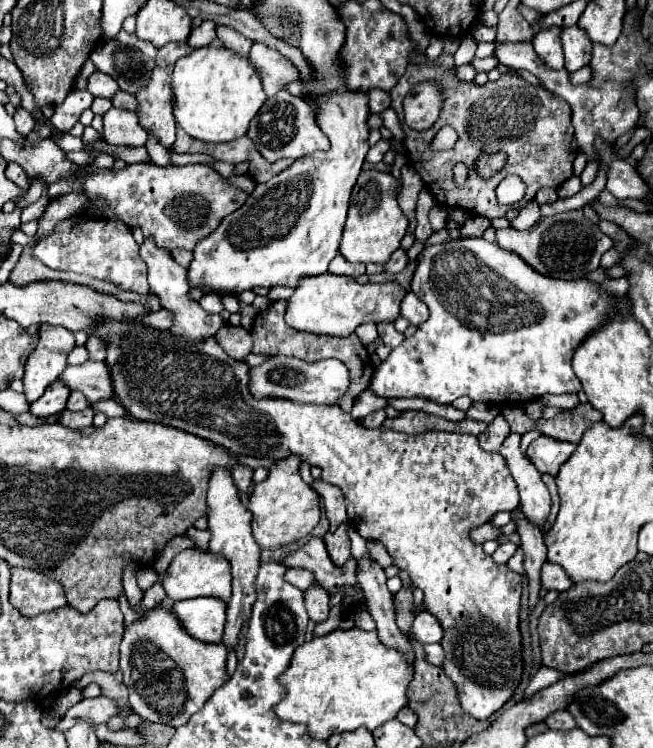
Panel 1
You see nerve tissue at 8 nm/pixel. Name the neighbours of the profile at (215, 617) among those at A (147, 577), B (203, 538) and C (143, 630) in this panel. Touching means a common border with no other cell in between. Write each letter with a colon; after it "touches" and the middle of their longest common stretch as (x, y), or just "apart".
A: apart
B: apart
C: touches (187, 632)

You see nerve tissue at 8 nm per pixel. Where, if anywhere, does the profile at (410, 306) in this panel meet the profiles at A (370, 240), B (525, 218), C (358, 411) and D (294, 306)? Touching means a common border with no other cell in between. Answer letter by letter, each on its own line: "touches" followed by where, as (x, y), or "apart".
A: apart
B: apart
C: apart
D: touches (400, 303)

